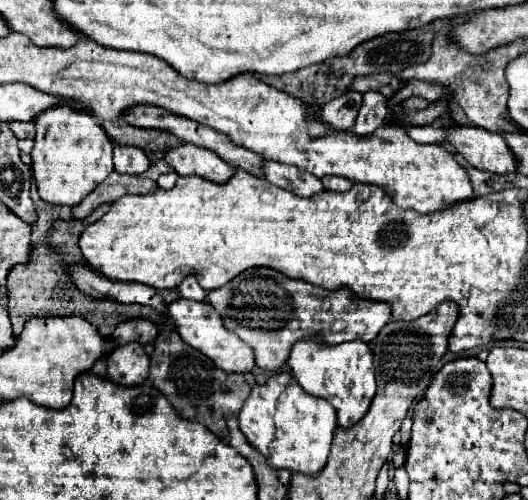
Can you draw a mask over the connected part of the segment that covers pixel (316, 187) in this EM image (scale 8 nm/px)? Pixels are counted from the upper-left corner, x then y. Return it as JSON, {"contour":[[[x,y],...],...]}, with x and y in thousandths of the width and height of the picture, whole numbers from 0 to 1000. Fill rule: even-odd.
{"contour":[[[498,324],[498,356],[506,356],[513,368],[528,376],[544,376],[547,384],[559,384],[563,392],[597,392],[612,380],[608,360],[585,344],[570,344],[566,336],[540,332],[540,328],[517,328]]]}

